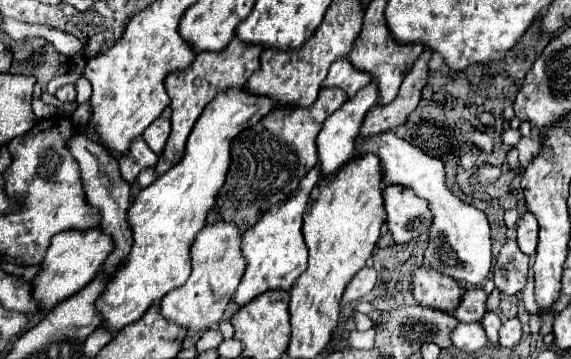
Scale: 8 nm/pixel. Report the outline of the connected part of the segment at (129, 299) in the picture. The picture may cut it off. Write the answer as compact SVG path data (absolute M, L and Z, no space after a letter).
M246 88L220 92L196 120L186 142L184 158L170 172L158 176L154 184L140 190L128 212L134 232L132 250L118 272L108 280L106 292L96 300L98 312L104 316L104 328L118 332L136 322L152 304L160 302L170 288L182 286L190 276L190 246L204 228L208 210L214 206L226 180L226 168L230 168L230 144L234 136L250 124L252 116L266 116L272 108L272 98L252 94Z

